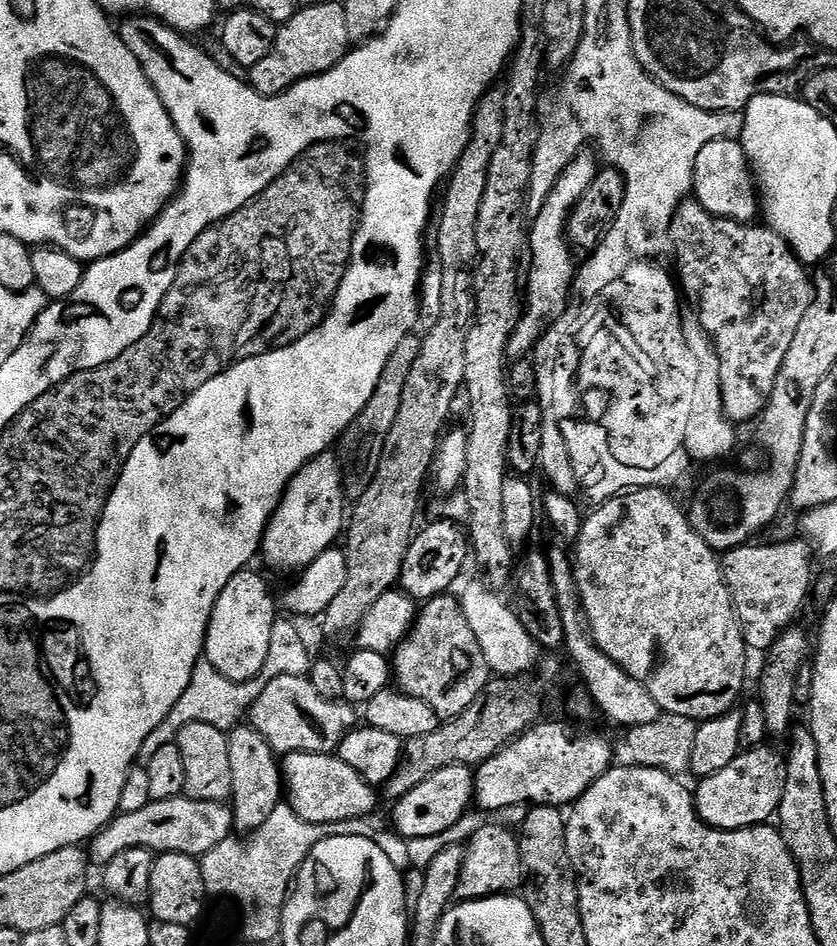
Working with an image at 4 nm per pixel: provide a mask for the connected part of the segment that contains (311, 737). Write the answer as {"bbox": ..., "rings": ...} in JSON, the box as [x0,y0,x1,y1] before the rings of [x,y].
{"bbox":[250,676,358,754],"rings":[[[279,676],[269,680],[266,690],[262,690],[262,694],[258,694],[253,702],[250,723],[258,730],[258,734],[262,734],[262,738],[266,738],[266,742],[270,742],[277,754],[332,754],[339,749],[344,734],[357,727],[358,712],[347,702],[322,698],[307,676]]]}

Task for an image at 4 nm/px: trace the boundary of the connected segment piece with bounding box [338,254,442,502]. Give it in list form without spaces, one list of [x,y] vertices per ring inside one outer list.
[[[434,254],[427,257],[424,272],[420,275],[418,295],[420,314],[416,318],[415,334],[402,338],[398,350],[394,350],[394,354],[390,356],[390,362],[386,362],[386,370],[382,370],[382,378],[374,390],[374,398],[366,402],[366,410],[362,410],[362,414],[352,420],[351,426],[338,441],[338,455],[344,466],[344,491],[347,499],[352,502],[359,500],[366,486],[370,486],[374,474],[378,474],[378,462],[382,462],[390,426],[394,426],[398,410],[402,407],[402,392],[406,390],[406,378],[410,378],[410,370],[420,353],[421,338],[430,334],[436,319],[442,315],[442,262]]]

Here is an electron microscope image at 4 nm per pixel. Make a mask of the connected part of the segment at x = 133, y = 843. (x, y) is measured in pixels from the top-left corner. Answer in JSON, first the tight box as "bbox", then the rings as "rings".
{"bbox":[90,796,233,865],"rings":[[[189,796],[153,800],[134,814],[120,812],[100,833],[91,837],[90,856],[97,865],[109,864],[127,848],[147,848],[153,854],[177,852],[195,858],[206,855],[218,842],[233,835],[232,810],[227,803],[202,802]]]}

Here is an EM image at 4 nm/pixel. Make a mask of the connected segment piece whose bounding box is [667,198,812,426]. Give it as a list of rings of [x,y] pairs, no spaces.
[[[689,198],[677,208],[668,228],[667,239],[676,251],[675,275],[683,295],[696,303],[700,324],[711,340],[716,359],[720,361],[718,383],[722,390],[722,406],[733,425],[755,421],[768,405],[778,370],[790,351],[790,342],[798,334],[798,322],[812,301],[810,272],[792,252],[792,247],[777,232],[759,223],[739,224],[712,216],[703,206]]]

